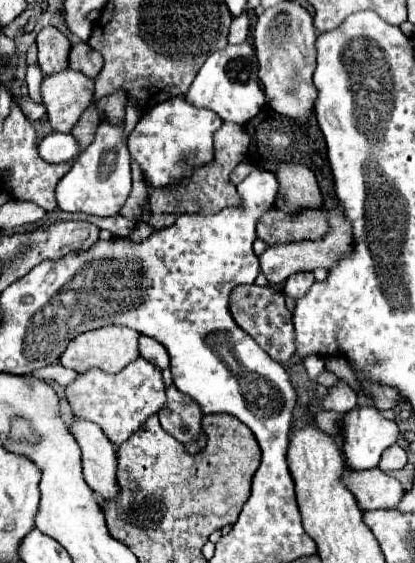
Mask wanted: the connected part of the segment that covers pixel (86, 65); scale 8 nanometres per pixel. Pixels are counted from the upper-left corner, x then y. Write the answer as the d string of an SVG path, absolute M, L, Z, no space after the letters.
M81 42L81 44L71 48L69 66L73 70L77 70L77 72L83 72L87 78L95 78L101 72L101 68L103 68L103 58L89 44Z

